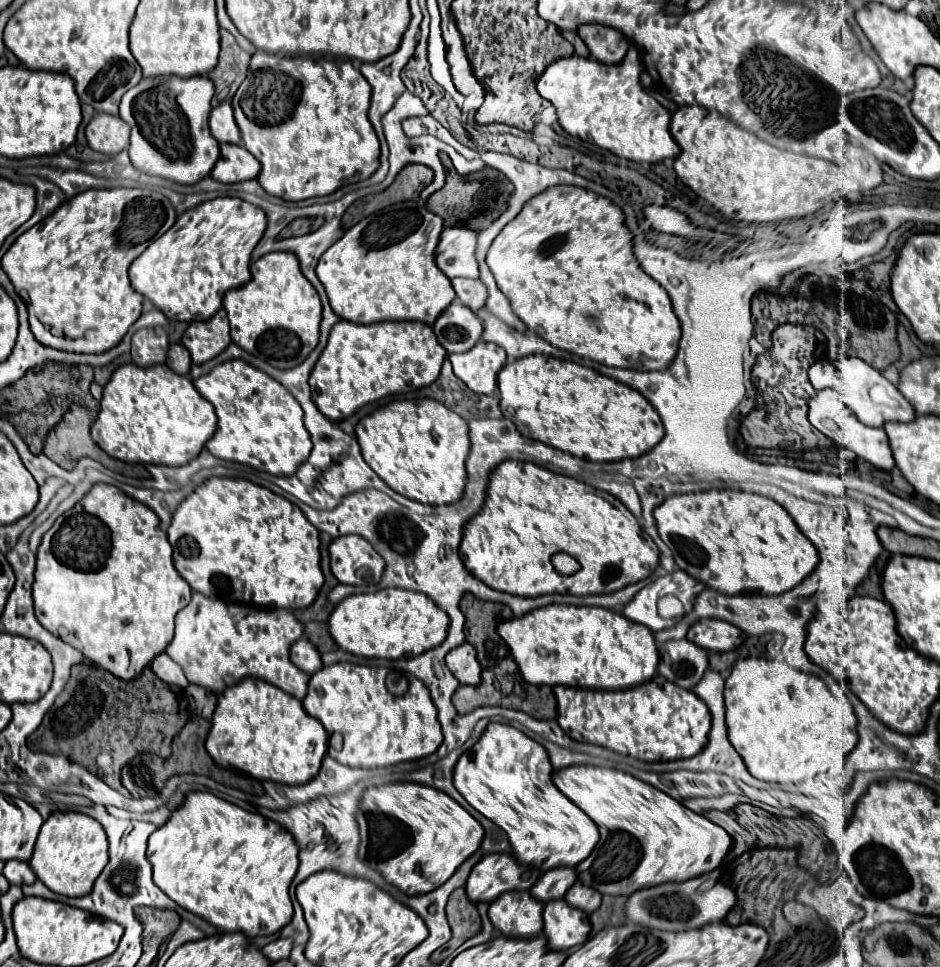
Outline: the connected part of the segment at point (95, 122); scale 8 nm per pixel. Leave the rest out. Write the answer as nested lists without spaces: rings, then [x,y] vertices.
[[[97,113],[89,121],[85,135],[91,149],[105,155],[117,155],[129,147],[129,125],[119,115]]]

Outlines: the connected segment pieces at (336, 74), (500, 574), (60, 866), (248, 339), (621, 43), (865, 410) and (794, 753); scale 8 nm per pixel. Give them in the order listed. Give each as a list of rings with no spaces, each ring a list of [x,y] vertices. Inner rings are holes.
[[[257,51],[251,57],[245,81],[233,97],[233,109],[243,145],[261,163],[257,179],[269,195],[285,201],[329,195],[343,185],[367,179],[379,167],[379,141],[371,121],[367,119],[369,83],[351,61],[313,57],[283,57],[279,61],[279,55],[275,53]]]
[[[503,461],[489,475],[483,509],[465,523],[459,555],[463,565],[491,589],[519,597],[539,597],[545,593],[613,593],[629,583],[649,577],[657,565],[659,549],[647,533],[641,533],[637,519],[611,493],[595,491],[573,477],[553,475],[551,471],[527,461]],[[559,551],[575,557],[581,563],[581,571],[571,577],[557,575],[549,559]]]
[[[55,811],[39,831],[29,867],[51,891],[69,897],[83,897],[93,889],[93,883],[99,877],[99,871],[107,865],[107,859],[107,835],[99,821],[83,813]]]
[[[267,253],[251,263],[251,281],[223,297],[231,323],[231,339],[241,349],[277,369],[297,367],[317,347],[321,299],[311,281],[301,273],[293,253]]]
[[[599,23],[579,25],[577,33],[589,47],[591,57],[603,63],[619,63],[625,57],[627,49],[633,45],[631,41],[625,43],[627,39],[625,35],[621,35],[621,31],[615,31],[613,27],[599,25]]]
[[[843,357],[843,359],[839,359],[835,363],[835,367],[841,367],[841,377],[843,377],[843,381],[841,381],[843,393],[839,393],[839,395],[841,395],[843,403],[853,411],[853,415],[863,425],[883,427],[883,423],[887,423],[887,421],[903,421],[903,423],[907,423],[907,421],[915,419],[915,411],[913,411],[911,403],[903,399],[903,395],[897,391],[897,387],[893,383],[889,383],[877,369],[869,367],[865,361],[855,359],[855,357]]]
[[[759,657],[739,659],[725,679],[723,695],[729,741],[745,761],[749,773],[761,781],[771,781],[771,769],[773,779],[779,781],[789,781],[791,775],[795,779],[813,777],[819,771],[827,771],[833,763],[843,761],[843,757],[849,755],[857,743],[857,717],[851,703],[847,699],[837,701],[819,677],[797,671],[785,661],[769,661]],[[813,751],[819,751],[819,763],[813,763]]]

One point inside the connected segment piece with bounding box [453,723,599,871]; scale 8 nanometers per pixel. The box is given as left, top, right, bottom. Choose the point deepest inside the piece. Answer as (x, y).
(506, 776)

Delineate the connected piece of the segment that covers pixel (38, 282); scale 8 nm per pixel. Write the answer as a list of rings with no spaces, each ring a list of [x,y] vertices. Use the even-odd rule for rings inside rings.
[[[87,189],[67,199],[57,211],[15,239],[1,259],[15,291],[27,303],[29,323],[35,339],[49,347],[77,353],[101,353],[115,347],[141,315],[143,297],[127,281],[131,261],[177,219],[171,201],[151,189]]]

